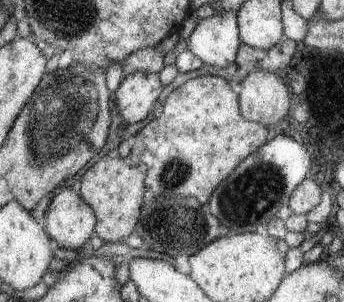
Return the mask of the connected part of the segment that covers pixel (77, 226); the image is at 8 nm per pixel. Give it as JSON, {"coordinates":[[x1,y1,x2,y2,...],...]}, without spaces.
{"coordinates":[[60,189,45,213,45,229,60,248,76,250,94,233,97,220,93,210,72,189]]}

